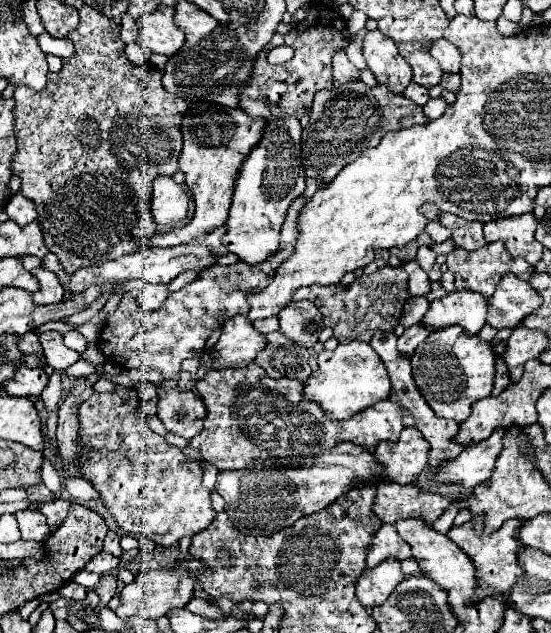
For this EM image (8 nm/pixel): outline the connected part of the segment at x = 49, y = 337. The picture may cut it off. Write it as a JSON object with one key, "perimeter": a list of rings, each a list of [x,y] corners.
{"perimeter":[[[46,331],[46,333],[42,333],[40,335],[40,343],[44,347],[46,361],[48,361],[48,365],[52,369],[64,371],[64,369],[68,369],[70,365],[74,365],[80,359],[80,353],[68,349],[62,343],[62,333],[58,333],[58,331]]]}

